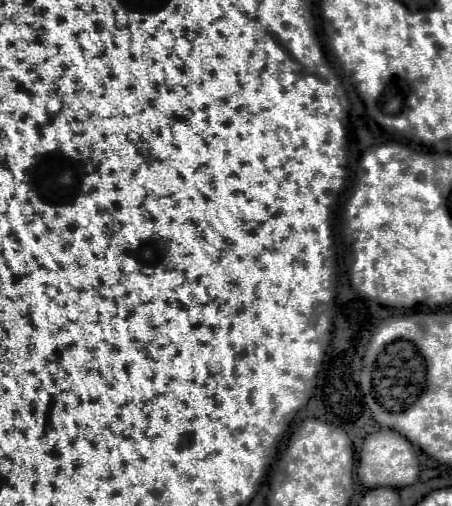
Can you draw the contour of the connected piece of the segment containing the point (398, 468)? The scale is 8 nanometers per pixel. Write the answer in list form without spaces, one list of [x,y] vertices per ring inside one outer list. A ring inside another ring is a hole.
[[[381,429],[367,435],[359,455],[357,477],[359,477],[359,483],[367,489],[413,485],[419,477],[419,461],[413,455],[413,445],[403,435],[395,433],[393,429]]]

